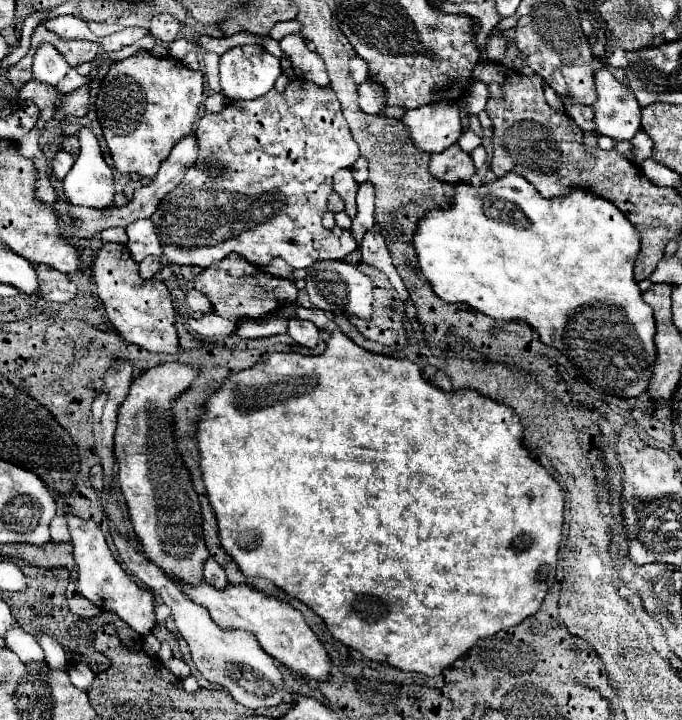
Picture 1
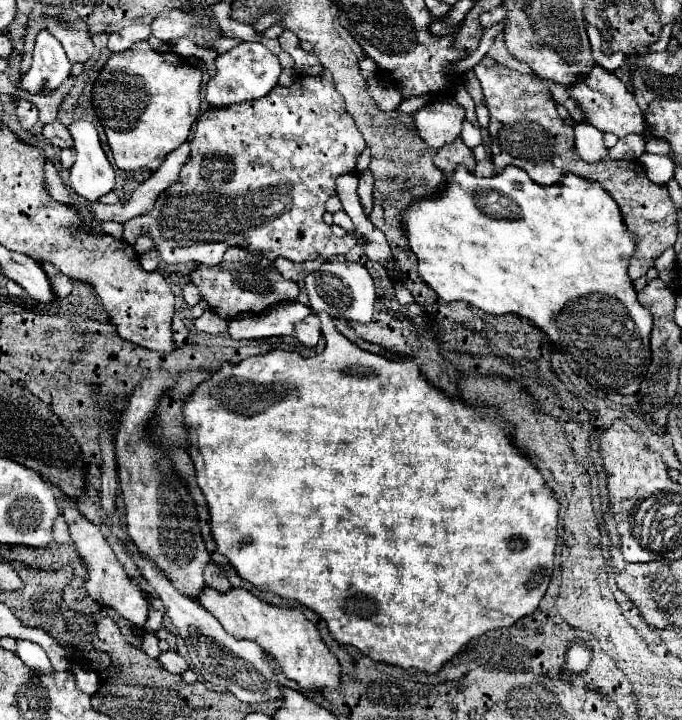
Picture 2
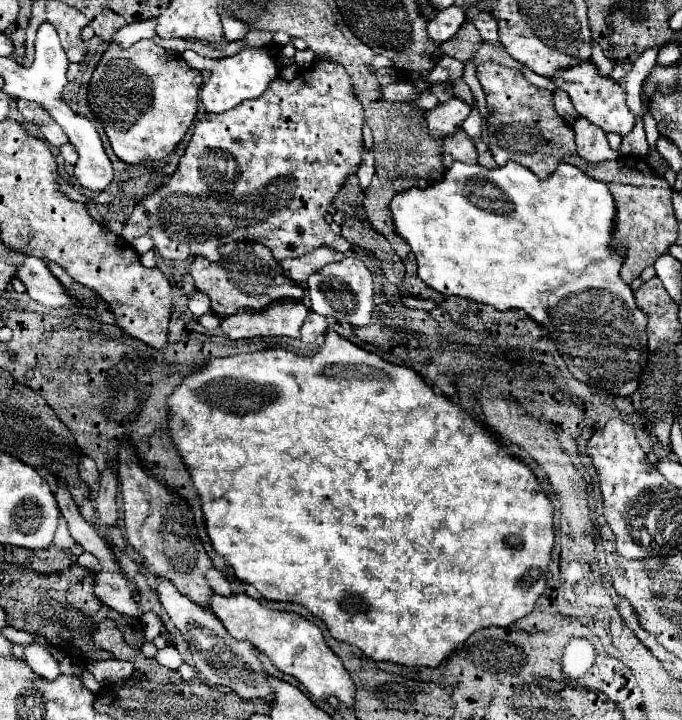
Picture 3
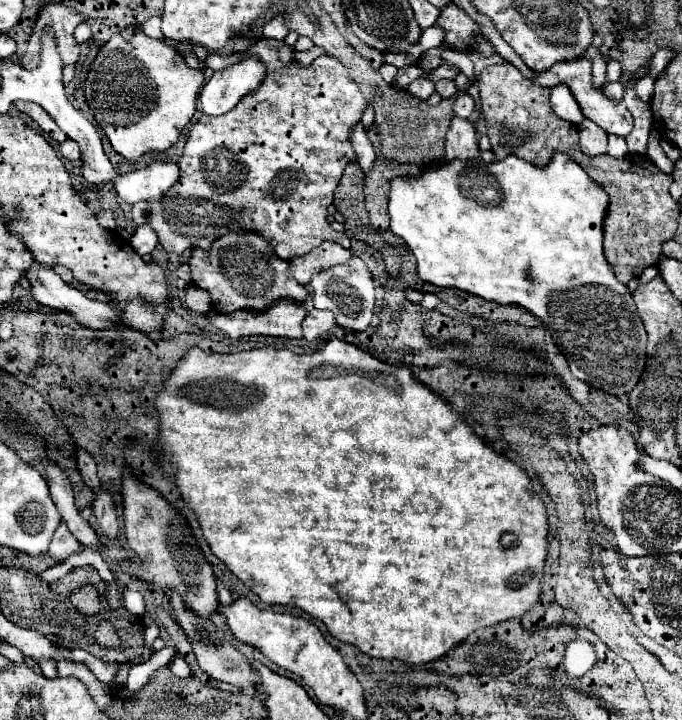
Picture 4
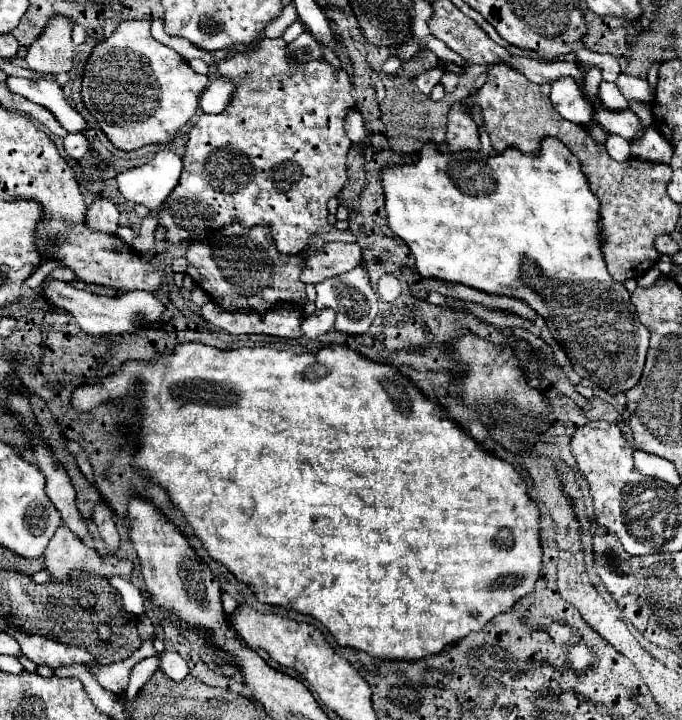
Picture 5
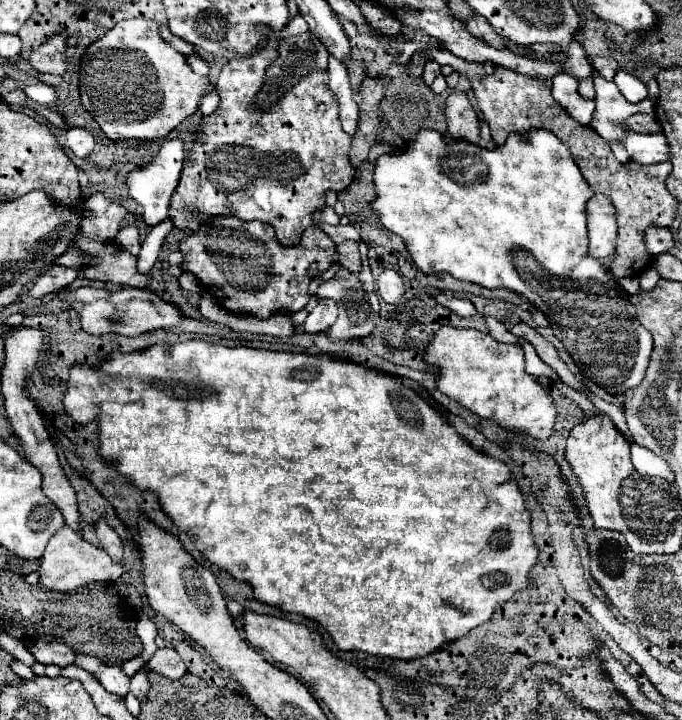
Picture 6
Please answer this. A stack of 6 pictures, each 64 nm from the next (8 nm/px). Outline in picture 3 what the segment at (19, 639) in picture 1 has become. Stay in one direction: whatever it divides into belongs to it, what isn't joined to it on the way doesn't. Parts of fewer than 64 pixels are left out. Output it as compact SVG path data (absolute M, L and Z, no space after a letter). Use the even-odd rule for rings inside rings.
M28 646L24 650L24 660L34 672L38 672L44 678L58 678L60 676L58 662L54 660L54 656L48 650L42 650L40 646Z

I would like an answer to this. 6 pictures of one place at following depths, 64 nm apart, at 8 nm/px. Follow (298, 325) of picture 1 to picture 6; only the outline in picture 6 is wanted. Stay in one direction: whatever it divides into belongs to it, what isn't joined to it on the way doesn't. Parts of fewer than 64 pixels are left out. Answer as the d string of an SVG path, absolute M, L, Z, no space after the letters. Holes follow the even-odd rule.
M322 298L318 302L318 306L308 314L306 322L304 322L304 330L310 334L318 334L318 332L326 332L326 328L330 328L334 324L338 316L338 306L334 300Z

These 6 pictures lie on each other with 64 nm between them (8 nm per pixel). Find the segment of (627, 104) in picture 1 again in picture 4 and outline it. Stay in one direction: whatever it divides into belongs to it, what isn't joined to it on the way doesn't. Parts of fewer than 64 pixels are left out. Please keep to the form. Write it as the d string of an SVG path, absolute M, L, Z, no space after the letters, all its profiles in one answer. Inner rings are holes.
M582 58L582 60L570 60L570 62L556 62L552 68L548 70L534 70L534 76L530 80L534 80L534 84L538 86L556 86L558 82L564 82L570 86L574 98L578 100L582 112L586 118L590 118L592 122L596 122L602 130L606 130L608 134L616 134L616 136L628 136L634 128L634 118L630 114L630 110L626 108L624 102L606 102L606 98L602 98L602 88L594 88L592 86L592 62L588 58Z

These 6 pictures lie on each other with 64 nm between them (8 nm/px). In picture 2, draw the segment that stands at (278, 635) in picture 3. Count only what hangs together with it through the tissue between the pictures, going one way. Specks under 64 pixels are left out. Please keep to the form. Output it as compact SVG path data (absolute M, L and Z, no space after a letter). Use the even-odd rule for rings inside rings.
M206 588L200 594L198 602L218 618L218 622L230 636L240 640L242 638L252 640L262 650L266 650L268 656L280 666L280 670L288 678L296 680L304 690L322 690L322 688L340 690L342 686L340 662L322 642L318 628L300 610L270 606L244 588L232 588L226 594Z

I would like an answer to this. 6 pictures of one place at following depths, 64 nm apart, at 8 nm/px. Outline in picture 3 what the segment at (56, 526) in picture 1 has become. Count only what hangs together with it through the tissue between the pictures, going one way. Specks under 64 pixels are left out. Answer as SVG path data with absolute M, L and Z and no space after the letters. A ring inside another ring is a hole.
M60 518L60 522L58 522L58 530L56 530L56 536L54 536L54 546L60 548L60 550L72 550L74 544L76 544L76 542L74 542L74 538L72 538L70 532L68 532L66 520Z

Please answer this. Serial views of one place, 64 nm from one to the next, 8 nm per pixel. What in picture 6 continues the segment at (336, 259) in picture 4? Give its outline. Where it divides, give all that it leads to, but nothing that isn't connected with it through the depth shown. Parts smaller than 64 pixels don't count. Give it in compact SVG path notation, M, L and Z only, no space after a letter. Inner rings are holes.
M344 242L338 246L338 252L340 252L340 258L342 258L342 266L348 268L352 274L360 274L360 268L362 268L362 260L360 260L360 252L358 252L358 246L356 244L350 244L350 242Z

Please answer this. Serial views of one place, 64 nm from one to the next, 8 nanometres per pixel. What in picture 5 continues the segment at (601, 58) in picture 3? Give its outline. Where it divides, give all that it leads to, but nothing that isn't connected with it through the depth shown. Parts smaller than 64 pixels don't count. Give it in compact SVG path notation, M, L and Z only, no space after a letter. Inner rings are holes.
M590 68L586 70L586 76L584 76L584 92L594 98L598 94L598 82L602 82L602 74L598 68Z

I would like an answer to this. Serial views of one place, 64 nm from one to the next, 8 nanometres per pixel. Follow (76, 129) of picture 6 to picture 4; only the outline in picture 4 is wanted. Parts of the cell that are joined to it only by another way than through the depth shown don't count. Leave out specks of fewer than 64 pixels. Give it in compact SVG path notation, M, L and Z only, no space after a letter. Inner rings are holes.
M70 138L60 144L60 154L62 154L64 158L68 158L68 160L80 160L80 158L82 158L82 152L80 152L78 142L74 142L74 140L70 140Z

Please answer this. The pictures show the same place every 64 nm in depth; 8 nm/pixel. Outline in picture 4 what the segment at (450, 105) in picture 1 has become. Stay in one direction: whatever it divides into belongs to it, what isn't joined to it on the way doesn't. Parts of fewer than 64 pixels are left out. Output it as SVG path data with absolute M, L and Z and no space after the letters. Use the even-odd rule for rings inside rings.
M460 94L454 102L454 116L460 116L460 118L468 118L470 114L474 112L474 100L470 94Z

